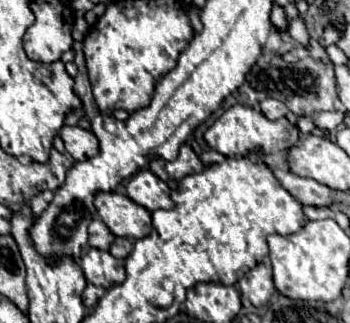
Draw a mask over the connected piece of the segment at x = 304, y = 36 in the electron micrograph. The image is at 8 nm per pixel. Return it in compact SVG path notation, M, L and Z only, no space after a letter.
M291 19L291 23L289 23L289 35L291 35L297 43L309 47L309 33L307 33L307 29L305 29L303 19Z

